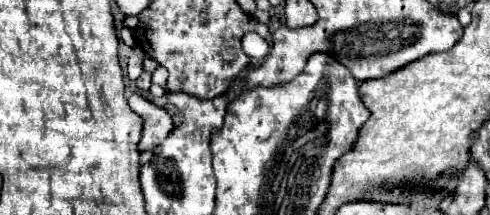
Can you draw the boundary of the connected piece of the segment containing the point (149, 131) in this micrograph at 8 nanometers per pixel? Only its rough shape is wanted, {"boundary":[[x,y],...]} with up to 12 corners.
{"boundary":[[136,92],[128,106],[144,122],[138,150],[154,150],[174,128],[170,114]]}

